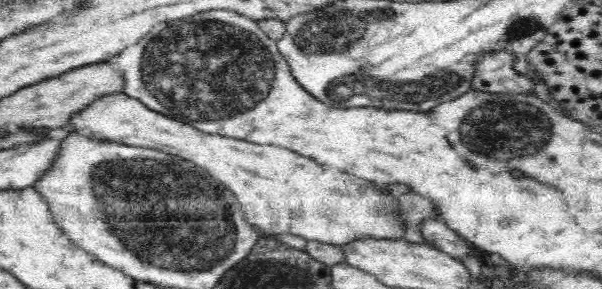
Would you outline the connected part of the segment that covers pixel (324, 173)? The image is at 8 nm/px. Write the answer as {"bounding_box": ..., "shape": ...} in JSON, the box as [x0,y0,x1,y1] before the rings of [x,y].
{"bounding_box":[64,91,402,245],"shape":[[[123,91],[91,99],[69,115],[64,128],[97,140],[160,150],[196,164],[232,190],[245,220],[259,235],[298,235],[308,241],[334,245],[361,237],[402,238],[402,224],[385,211],[390,200],[379,196],[371,187],[372,183],[318,165],[282,147],[262,147],[235,137],[200,131],[193,125],[150,109]]]}

